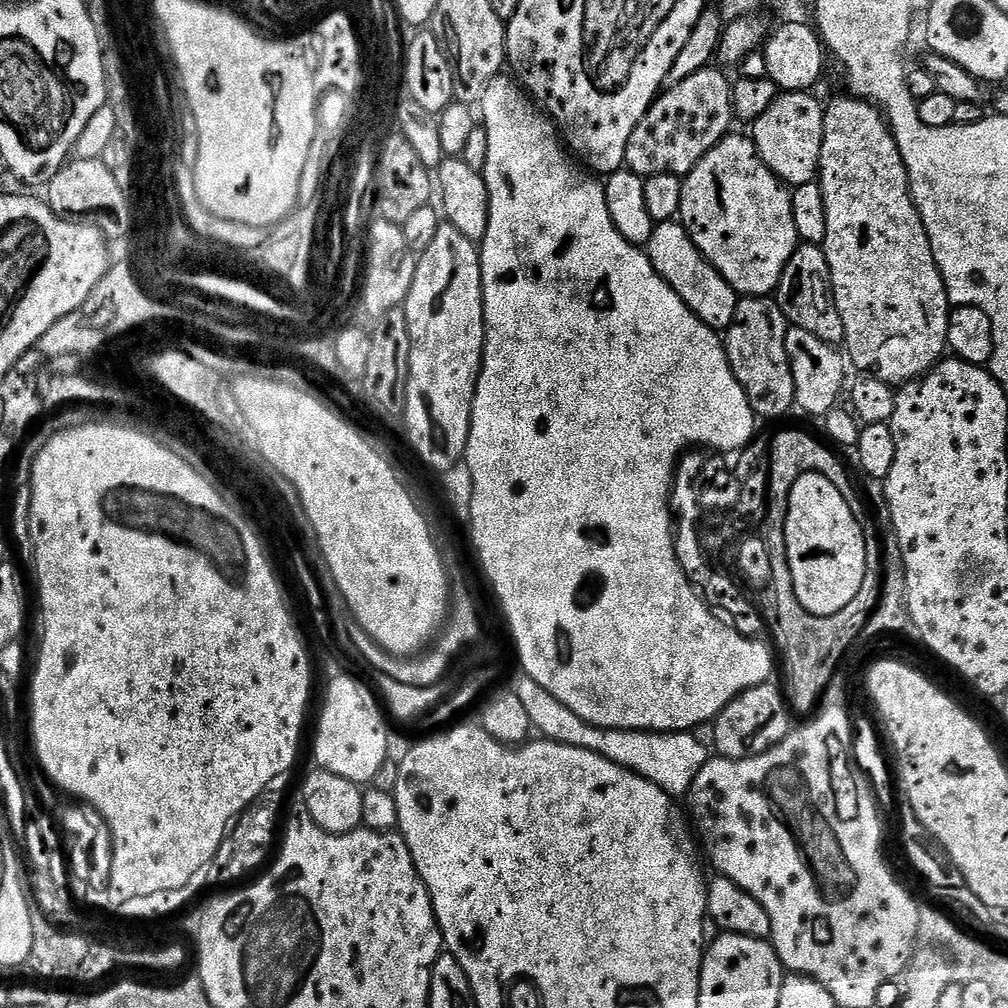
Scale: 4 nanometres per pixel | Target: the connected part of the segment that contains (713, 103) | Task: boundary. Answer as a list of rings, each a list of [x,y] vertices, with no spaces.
[[[709,66],[698,70],[686,82],[661,91],[648,108],[648,113],[634,126],[630,142],[626,142],[624,168],[642,177],[674,174],[685,177],[717,142],[729,135],[732,114],[733,81],[727,80],[721,69]]]

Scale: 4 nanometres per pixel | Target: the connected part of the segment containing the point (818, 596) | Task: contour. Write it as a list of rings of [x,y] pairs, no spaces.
[[[820,473],[802,474],[790,490],[788,502],[785,540],[794,594],[810,614],[815,616],[838,614],[846,610],[850,602],[854,602],[866,577],[867,546],[862,526],[858,518],[854,518],[854,510],[850,510],[850,506],[846,504],[837,487]]]

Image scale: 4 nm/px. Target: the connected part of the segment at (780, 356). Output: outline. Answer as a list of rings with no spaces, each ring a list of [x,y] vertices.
[[[744,298],[737,303],[734,322],[722,336],[730,370],[734,378],[738,378],[738,386],[742,386],[750,406],[764,422],[793,411],[796,403],[794,374],[786,354],[789,327],[788,319],[775,299]]]

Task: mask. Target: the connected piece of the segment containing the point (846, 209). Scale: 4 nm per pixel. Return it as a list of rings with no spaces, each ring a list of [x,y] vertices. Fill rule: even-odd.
[[[843,94],[837,100],[827,101],[825,110],[824,110],[824,137],[822,138],[822,154],[820,155],[820,166],[818,169],[818,183],[820,189],[822,190],[822,198],[826,202],[826,238],[822,245],[824,253],[826,254],[826,262],[828,263],[828,279],[832,286],[832,300],[836,304],[836,313],[842,318],[842,326],[844,327],[844,343],[843,347],[848,348],[846,351],[847,359],[850,361],[851,367],[852,364],[854,367],[860,371],[860,374],[867,374],[878,378],[882,382],[891,384],[893,386],[903,386],[911,382],[911,380],[918,380],[921,376],[927,374],[931,368],[936,367],[941,360],[945,359],[946,349],[948,346],[948,314],[950,311],[950,301],[948,299],[948,291],[944,285],[944,279],[942,274],[938,270],[938,266],[934,262],[934,250],[930,250],[930,238],[926,234],[926,226],[922,226],[922,218],[918,214],[916,209],[916,203],[912,200],[912,187],[908,185],[908,171],[906,166],[902,162],[902,154],[898,150],[898,142],[892,137],[892,130],[888,126],[888,121],[885,120],[883,112],[876,107],[875,104],[868,103],[867,100],[859,99],[851,94]]]

